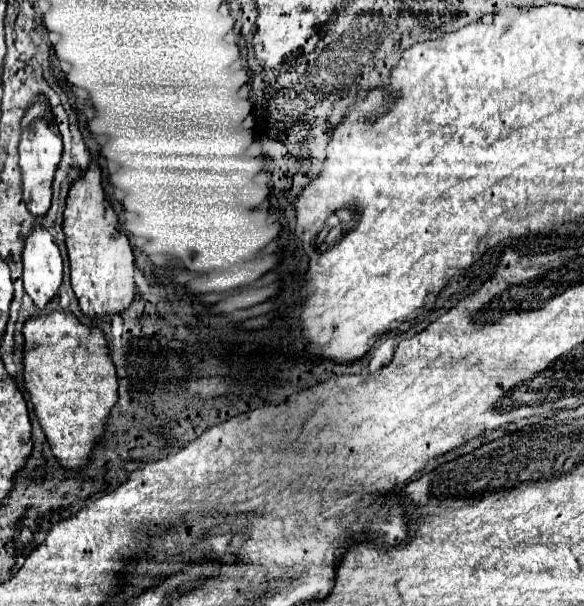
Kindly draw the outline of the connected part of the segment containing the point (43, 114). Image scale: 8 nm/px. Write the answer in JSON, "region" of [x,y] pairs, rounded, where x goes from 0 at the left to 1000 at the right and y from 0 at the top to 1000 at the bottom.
{"region":[[[65,157],[62,167],[41,186],[38,226],[34,226],[34,239],[31,239],[34,282],[38,282],[38,318],[41,318],[45,342],[58,355],[75,355],[86,342],[89,295],[92,295],[92,282],[103,269],[103,252],[106,252],[106,229],[103,229],[103,219],[99,219],[92,196],[89,196],[82,163],[75,157]]]}

